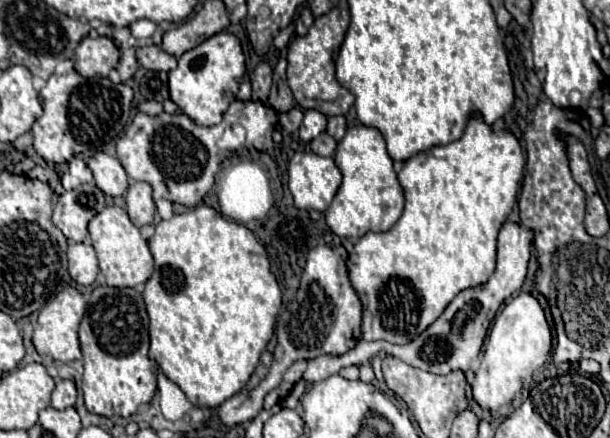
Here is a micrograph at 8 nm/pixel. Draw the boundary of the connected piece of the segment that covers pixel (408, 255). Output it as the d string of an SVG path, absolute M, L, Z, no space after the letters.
M480 117L468 121L458 141L432 147L404 163L398 173L398 181L406 191L402 217L386 233L366 233L354 245L346 263L354 291L372 313L372 339L382 339L392 345L414 341L418 333L424 333L442 315L442 309L446 309L462 289L484 285L490 279L496 265L496 237L516 203L524 166L525 154L518 139L508 131L496 135Z

